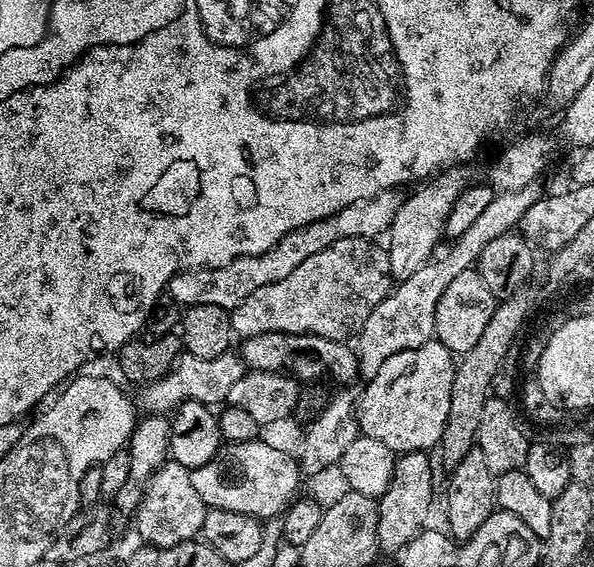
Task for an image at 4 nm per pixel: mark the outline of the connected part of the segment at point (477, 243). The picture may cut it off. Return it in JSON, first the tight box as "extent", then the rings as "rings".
{"extent":[356,185,540,380],"rings":[[[537,185],[522,186],[519,190],[504,190],[495,193],[492,204],[484,208],[480,216],[470,225],[459,238],[449,243],[450,251],[443,258],[435,257],[425,262],[412,276],[401,279],[391,289],[390,295],[376,308],[372,308],[372,316],[364,320],[361,330],[356,335],[356,353],[358,356],[358,373],[363,379],[369,380],[380,372],[380,364],[388,360],[388,356],[396,356],[396,352],[404,352],[412,348],[420,348],[420,344],[434,338],[434,325],[436,324],[436,304],[444,294],[444,288],[452,284],[455,276],[460,272],[471,269],[477,263],[480,252],[488,240],[496,240],[496,236],[511,233],[517,227],[518,221],[536,204],[540,196]]]}

